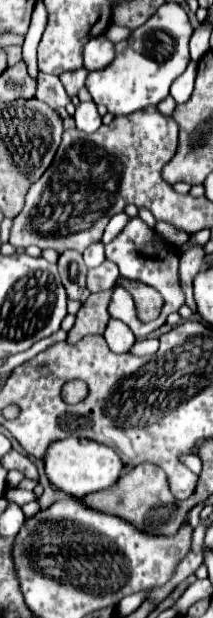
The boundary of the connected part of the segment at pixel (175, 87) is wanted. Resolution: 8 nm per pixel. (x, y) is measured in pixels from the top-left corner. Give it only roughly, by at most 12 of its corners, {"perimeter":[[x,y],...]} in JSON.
{"perimeter":[[196,63],[170,87],[176,103],[186,103],[194,89]]}

